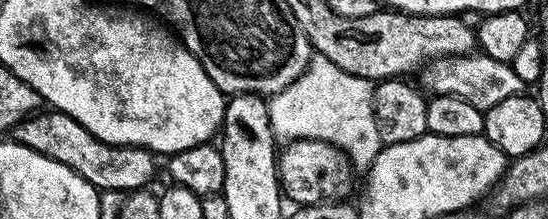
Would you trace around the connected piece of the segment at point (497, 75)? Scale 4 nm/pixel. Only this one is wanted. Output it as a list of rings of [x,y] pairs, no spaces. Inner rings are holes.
[[[482,54],[443,56],[432,60],[418,73],[417,80],[424,93],[432,97],[456,96],[482,113],[497,106],[497,102],[505,102],[505,98],[521,96],[525,92],[525,83],[514,73],[511,64],[497,62]]]

